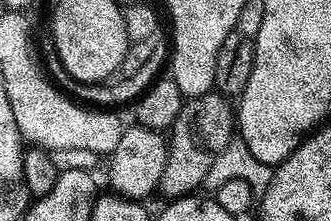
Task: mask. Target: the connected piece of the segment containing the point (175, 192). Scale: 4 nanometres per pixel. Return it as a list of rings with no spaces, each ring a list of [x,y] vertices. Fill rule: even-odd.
[[[219,92],[198,94],[196,98],[187,98],[174,126],[169,130],[170,151],[161,176],[158,189],[174,200],[190,195],[207,181],[209,168],[213,160],[233,141],[237,130],[237,110],[232,99]]]

